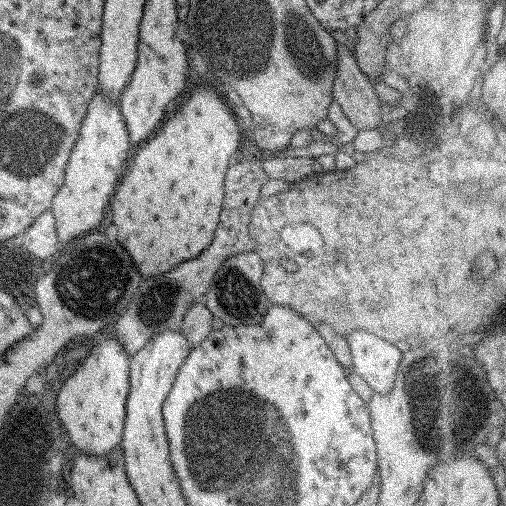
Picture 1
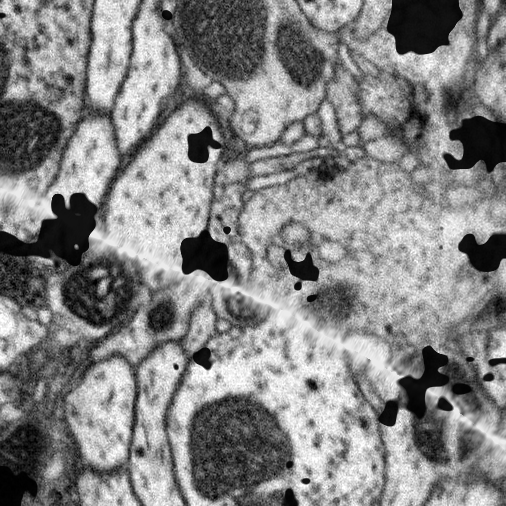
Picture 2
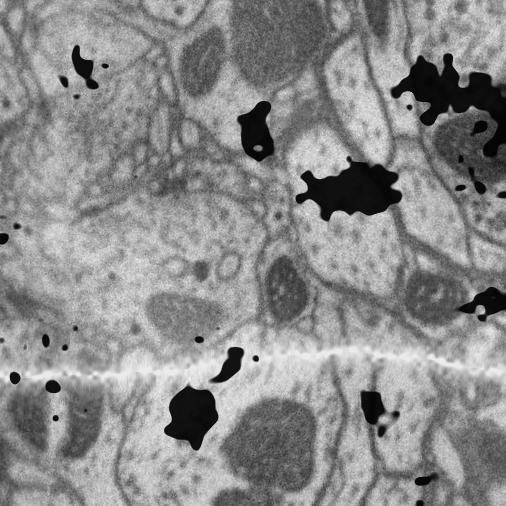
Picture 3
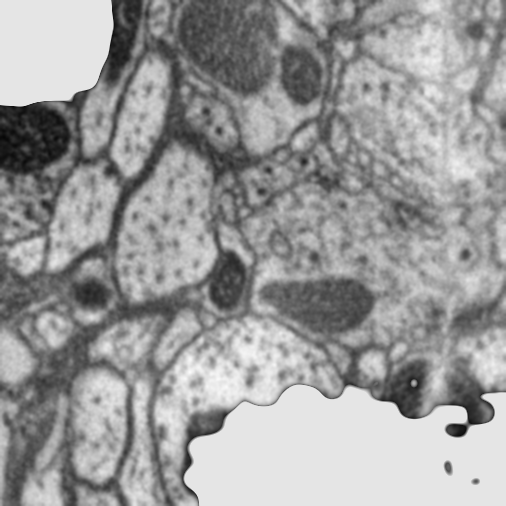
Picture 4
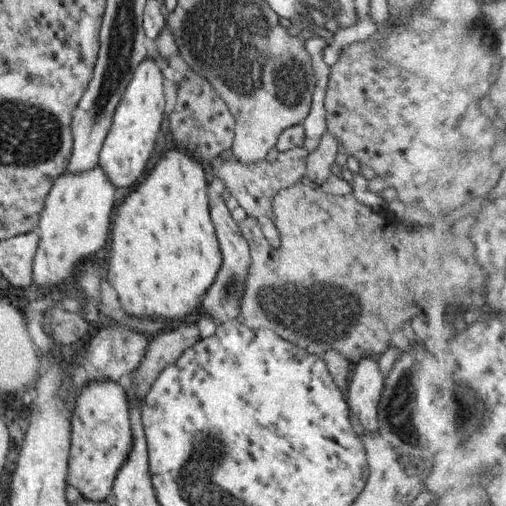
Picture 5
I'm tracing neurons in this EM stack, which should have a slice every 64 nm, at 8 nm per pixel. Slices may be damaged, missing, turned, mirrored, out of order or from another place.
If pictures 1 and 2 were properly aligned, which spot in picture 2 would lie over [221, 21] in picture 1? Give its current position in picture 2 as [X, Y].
[213, 16]

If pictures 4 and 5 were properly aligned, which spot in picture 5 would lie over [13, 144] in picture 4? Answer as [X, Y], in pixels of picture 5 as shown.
[10, 143]

